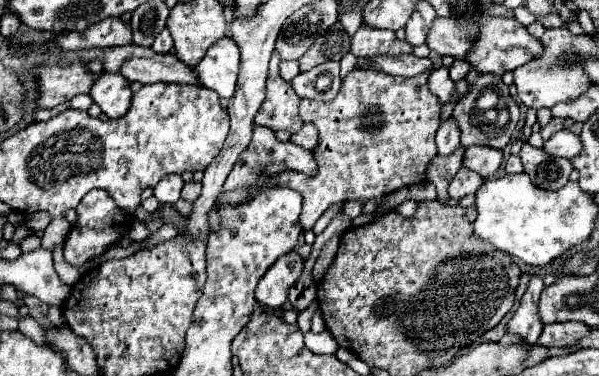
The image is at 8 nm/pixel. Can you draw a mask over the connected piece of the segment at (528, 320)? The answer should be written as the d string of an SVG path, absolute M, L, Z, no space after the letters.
M532 276L526 294L520 300L520 306L514 310L512 318L506 324L506 332L520 336L524 342L536 344L540 332L542 332L542 322L540 322L540 314L538 314L538 300L540 294L544 290L542 278L540 276Z

